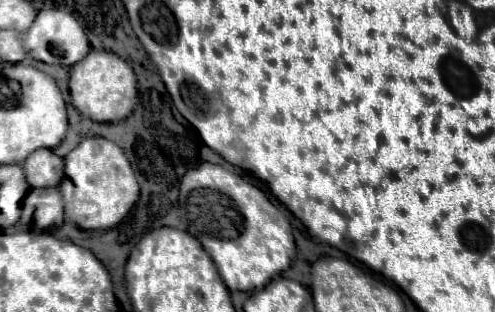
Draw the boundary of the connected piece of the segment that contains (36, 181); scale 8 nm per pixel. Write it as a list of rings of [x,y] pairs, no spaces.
[[[36,149],[36,153],[32,153],[32,157],[28,157],[28,161],[24,161],[22,167],[30,187],[58,187],[64,179],[64,159],[54,155],[52,149]]]

